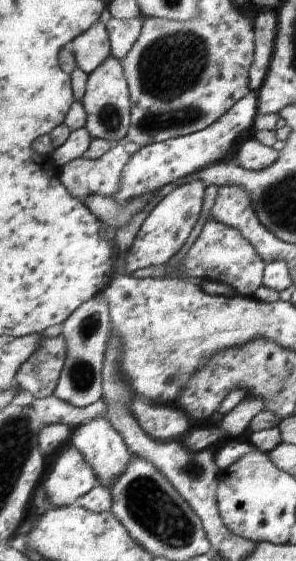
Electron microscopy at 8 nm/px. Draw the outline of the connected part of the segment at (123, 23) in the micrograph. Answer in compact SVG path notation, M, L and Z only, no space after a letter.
M111 16L106 23L106 30L110 36L111 54L120 60L123 59L137 41L142 23L141 18L122 20Z

